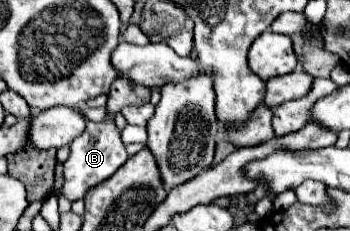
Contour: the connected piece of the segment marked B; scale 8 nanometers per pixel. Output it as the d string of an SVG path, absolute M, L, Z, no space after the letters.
M109 117L105 123L87 123L87 129L83 131L83 135L79 135L73 143L71 143L71 155L65 161L65 185L63 185L63 195L69 201L77 201L83 199L85 193L93 187L97 187L99 183L103 183L105 179L109 179L125 161L127 161L127 151L123 147L121 141L121 133L117 131L113 119Z

